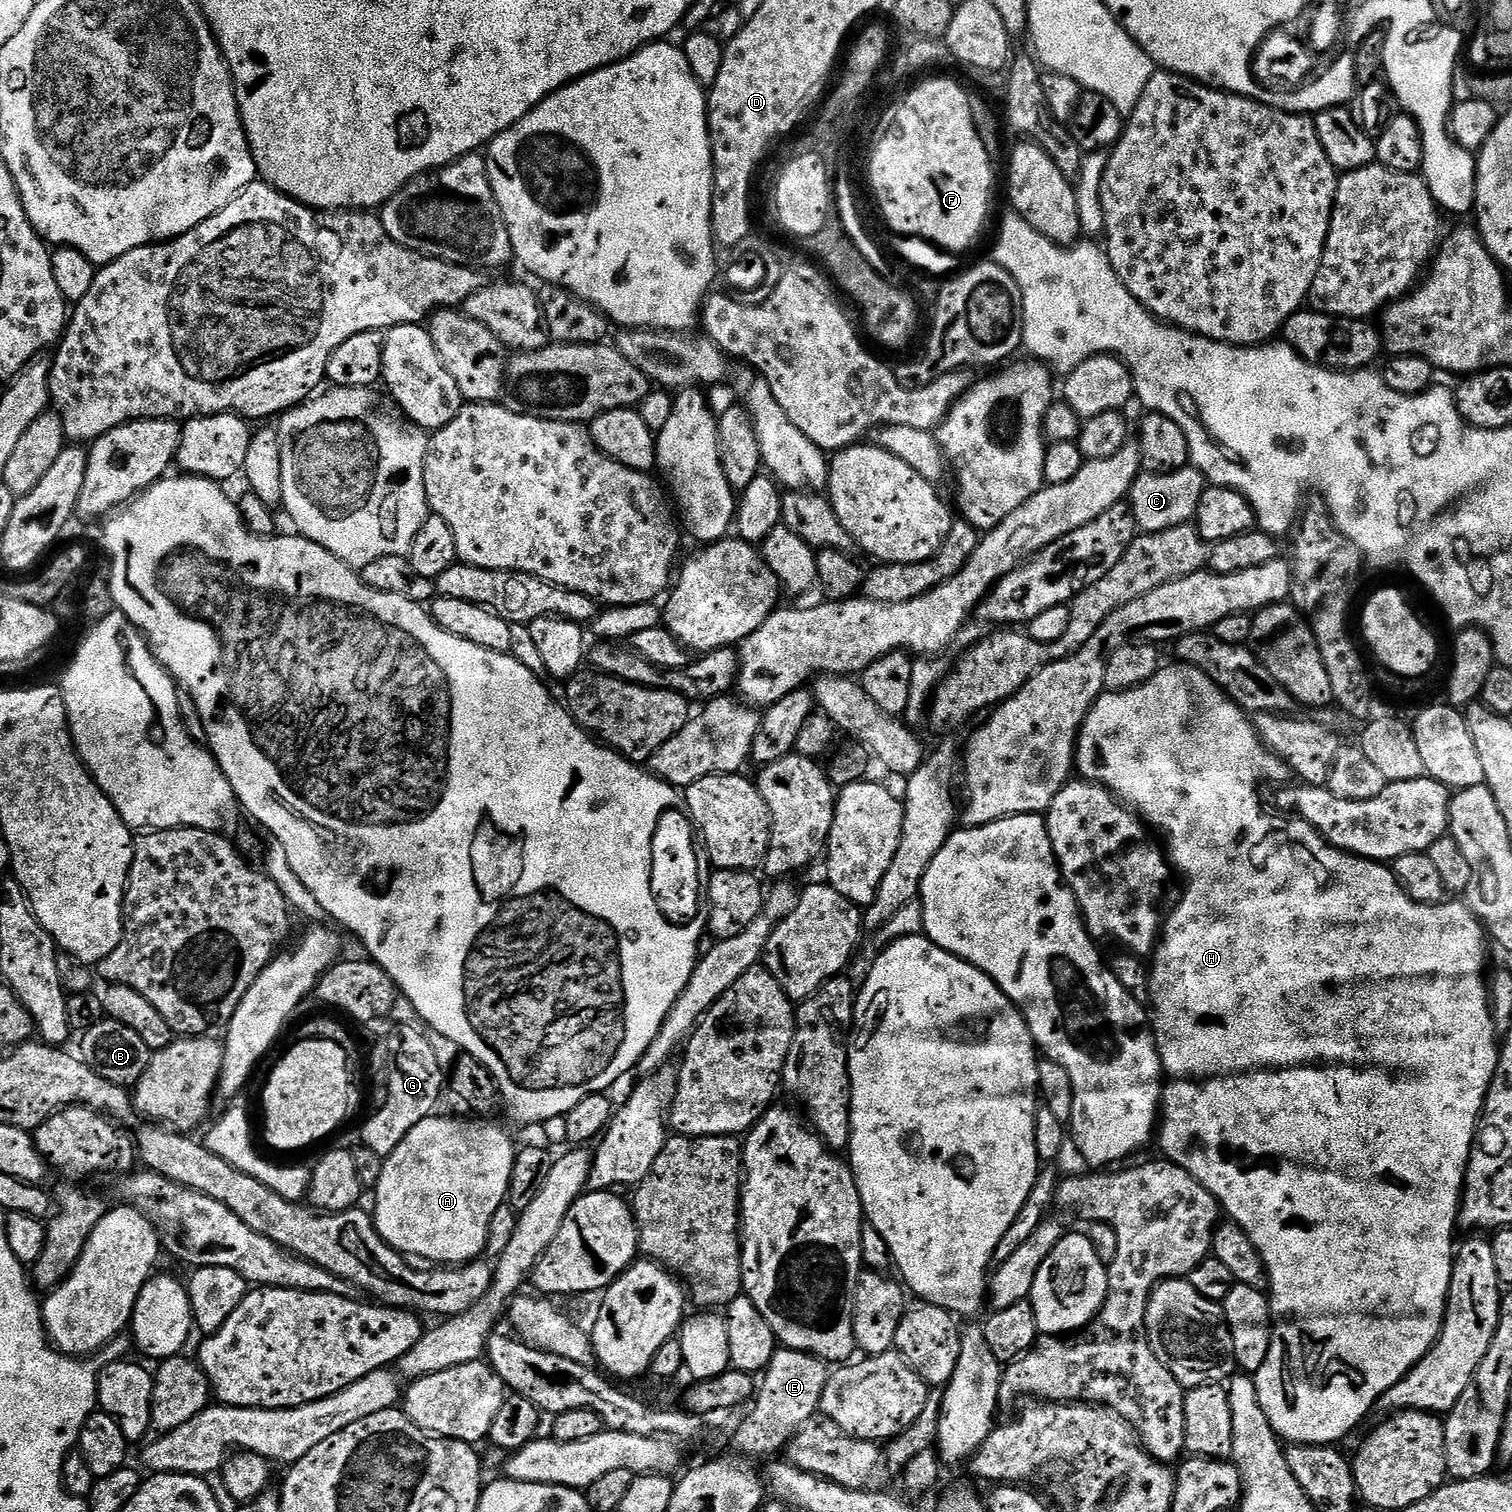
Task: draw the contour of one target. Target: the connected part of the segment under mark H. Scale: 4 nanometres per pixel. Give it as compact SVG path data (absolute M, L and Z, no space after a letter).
M1172 662L1169 668L1168 665L1161 667L1160 671L1154 674L1154 678L1147 680L1142 686L1131 688L1125 692L1105 691L1098 697L1094 706L1088 711L1083 726L1080 727L1080 737L1076 740L1074 768L1083 779L1107 788L1117 800L1133 809L1153 833L1156 831L1164 839L1163 847L1166 849L1167 859L1175 871L1176 868L1180 871L1180 876L1184 879L1185 886L1188 887L1184 892L1184 897L1177 902L1176 909L1169 916L1167 913L1166 919L1163 921L1156 951L1150 957L1148 973L1150 1023L1153 1032L1156 1033L1156 1048L1160 1051L1160 1066L1163 1075L1167 1079L1168 1076L1172 1079L1169 1084L1167 1081L1162 1088L1162 1119L1158 1124L1158 1144L1160 1140L1160 1148L1164 1151L1161 1152L1163 1159L1167 1160L1169 1164L1177 1164L1182 1170L1191 1174L1206 1190L1210 1190L1210 1194L1220 1204L1223 1215L1248 1235L1250 1242L1258 1250L1265 1270L1268 1271L1266 1295L1268 1307L1272 1310L1272 1341L1270 1350L1266 1354L1266 1362L1254 1373L1254 1379L1258 1390L1258 1402L1262 1402L1262 1410L1266 1410L1266 1418L1270 1418L1270 1426L1276 1431L1281 1441L1287 1442L1289 1445L1335 1445L1340 1442L1336 1440L1342 1439L1347 1432L1354 1431L1363 1422L1364 1415L1371 1408L1375 1409L1379 1405L1382 1394L1386 1394L1386 1390L1393 1388L1403 1376L1408 1375L1408 1371L1415 1364L1422 1362L1424 1355L1430 1351L1434 1342L1439 1338L1444 1325L1444 1315L1448 1313L1446 1302L1452 1277L1454 1241L1457 1239L1456 1232L1458 1233L1460 1197L1464 1195L1464 1175L1468 1172L1468 1159L1476 1142L1476 1129L1484 1111L1484 1099L1500 1061L1498 1033L1492 1021L1490 988L1486 983L1486 972L1484 976L1484 940L1486 944L1484 925L1464 902L1460 902L1460 904L1451 904L1451 902L1419 904L1414 902L1404 893L1403 886L1397 882L1396 875L1393 874L1387 863L1379 860L1367 860L1361 856L1333 848L1304 820L1292 818L1289 819L1292 821L1287 824L1286 821L1279 820L1276 816L1267 816L1263 806L1260 805L1260 784L1266 783L1267 780L1289 779L1288 767L1260 743L1253 721L1249 719L1244 709L1238 707L1213 680L1206 678L1206 674L1202 674L1189 664Z

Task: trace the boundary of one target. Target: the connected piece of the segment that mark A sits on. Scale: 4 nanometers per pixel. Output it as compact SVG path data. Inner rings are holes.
M433 1114L428 1116L422 1122L418 1122L418 1126L414 1126L414 1130L410 1130L410 1134L406 1134L406 1138L403 1142L398 1146L398 1150L394 1150L394 1154L390 1154L384 1161L384 1169L382 1170L382 1174L378 1178L378 1182L376 1183L374 1189L374 1195L376 1195L376 1212L374 1211L374 1223L376 1226L376 1232L380 1237L382 1237L388 1245L395 1252L403 1254L408 1258L415 1258L420 1262L431 1262L436 1266L459 1266L462 1264L467 1264L469 1260L475 1260L477 1257L481 1255L487 1249L488 1246L488 1227L490 1226L490 1222L494 1218L494 1214L498 1210L498 1206L502 1206L508 1199L508 1183L510 1182L510 1174L512 1173L512 1167L514 1166L514 1162L516 1161L516 1153L517 1149L515 1147L512 1148L512 1140L507 1136L506 1133L503 1132L502 1129L499 1128L496 1124L488 1124L492 1122L485 1122L480 1118L468 1118L472 1120L448 1120L444 1121L440 1114Z

